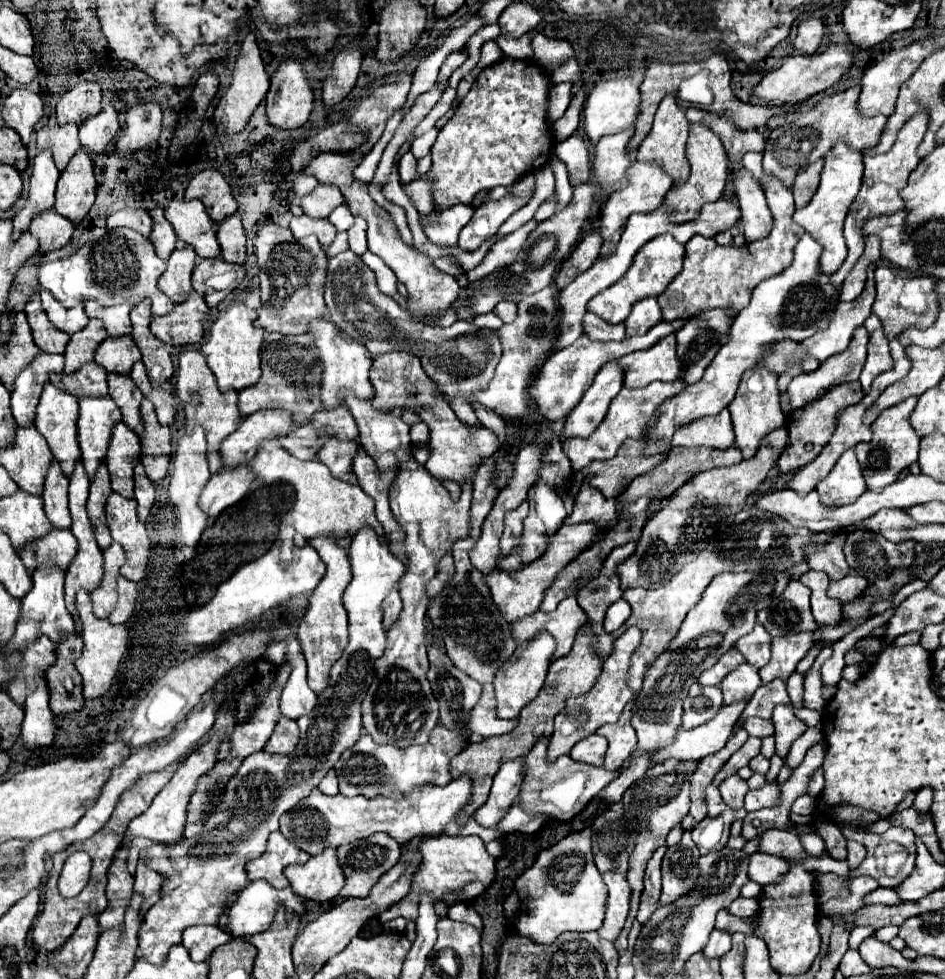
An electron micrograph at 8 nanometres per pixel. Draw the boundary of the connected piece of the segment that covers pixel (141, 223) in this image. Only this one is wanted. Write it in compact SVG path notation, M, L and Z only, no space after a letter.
M122 209L118 213L112 213L108 217L108 227L128 227L134 229L138 233L142 233L144 237L150 235L152 231L152 219L148 215L148 211L140 211L140 209Z

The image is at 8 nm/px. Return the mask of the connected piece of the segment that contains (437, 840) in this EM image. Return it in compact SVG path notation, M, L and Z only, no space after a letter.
M448 835L428 837L428 839L420 841L420 853L422 853L422 865L420 865L420 871L412 879L410 895L406 895L400 903L386 909L380 915L382 923L396 919L396 917L414 921L418 917L418 897L422 897L422 893L430 893L430 897L434 897L434 907L436 907L438 919L446 919L448 907L450 907L444 903L446 895L454 895L458 901L462 901L458 891L464 885L468 885L472 881L482 881L484 885L490 885L496 877L496 859L486 851L486 845L480 837L448 837Z

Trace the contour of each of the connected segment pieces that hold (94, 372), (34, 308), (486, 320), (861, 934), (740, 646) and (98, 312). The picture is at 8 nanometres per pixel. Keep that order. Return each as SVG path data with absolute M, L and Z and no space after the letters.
M88 363L72 375L52 373L50 381L54 381L54 385L74 393L78 399L80 397L104 397L104 395L108 395L106 371L96 363Z
M34 295L30 303L26 303L26 309L24 309L26 317L28 317L28 323L32 327L32 333L34 333L34 343L40 347L40 349L46 349L48 353L64 353L66 345L68 345L68 335L54 329L52 323L48 321L42 305L40 305L40 295Z
M493 312L476 316L473 323L480 329L488 328L491 330L496 330L503 325L503 321Z
M870 927L852 929L852 933L850 933L850 947L852 947L852 949L858 949L858 945L860 945L866 937L870 937L870 935L874 935L874 929L870 929Z
M756 623L752 633L748 633L742 639L738 639L736 649L740 653L744 653L746 661L750 661L750 665L760 669L770 661L770 643L772 643L770 633L762 625Z
M84 301L84 311L88 317L96 317L104 323L104 329L110 337L122 337L132 333L132 323L130 323L130 311L132 305L114 305L114 307L102 307L96 301Z

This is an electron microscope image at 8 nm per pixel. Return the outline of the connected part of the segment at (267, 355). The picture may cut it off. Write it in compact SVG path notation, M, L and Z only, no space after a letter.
M266 333L262 345L262 377L254 387L238 393L240 397L238 407L242 415L250 415L256 409L282 407L292 411L296 425L306 425L316 411L322 411L318 389L320 379L322 379L322 361L308 333L306 335Z

